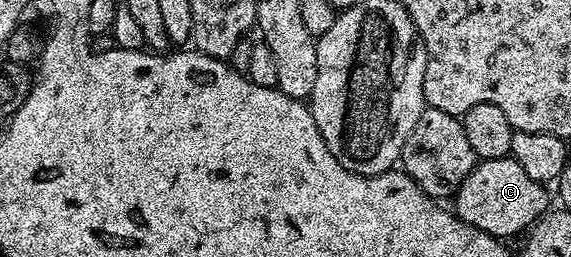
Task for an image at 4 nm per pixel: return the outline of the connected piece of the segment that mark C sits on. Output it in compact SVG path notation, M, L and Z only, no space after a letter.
M512 156L481 160L457 187L455 215L463 222L492 236L520 237L522 233L532 228L550 207L549 196L545 192L548 192L546 185L535 182L535 178L530 178L523 170L523 166L519 166L519 162L515 162Z

